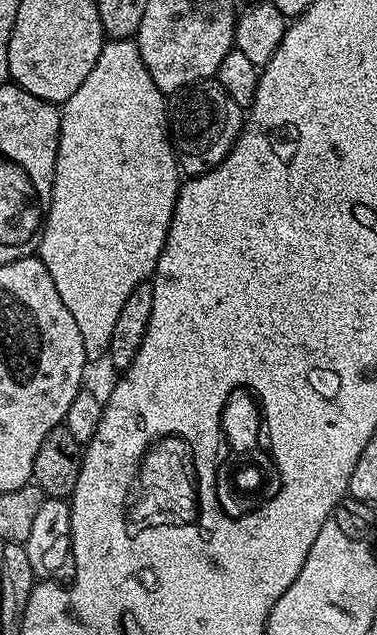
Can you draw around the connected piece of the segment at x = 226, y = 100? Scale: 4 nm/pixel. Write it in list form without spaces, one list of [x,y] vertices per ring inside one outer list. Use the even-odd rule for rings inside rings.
[[[200,80],[194,86],[185,86],[170,95],[167,116],[171,144],[175,147],[175,158],[179,162],[180,171],[184,175],[194,176],[212,170],[217,164],[221,164],[221,160],[225,160],[225,156],[231,151],[231,145],[239,139],[239,133],[243,130],[245,110],[235,103],[229,92],[225,92],[225,88],[219,86],[218,81]]]

